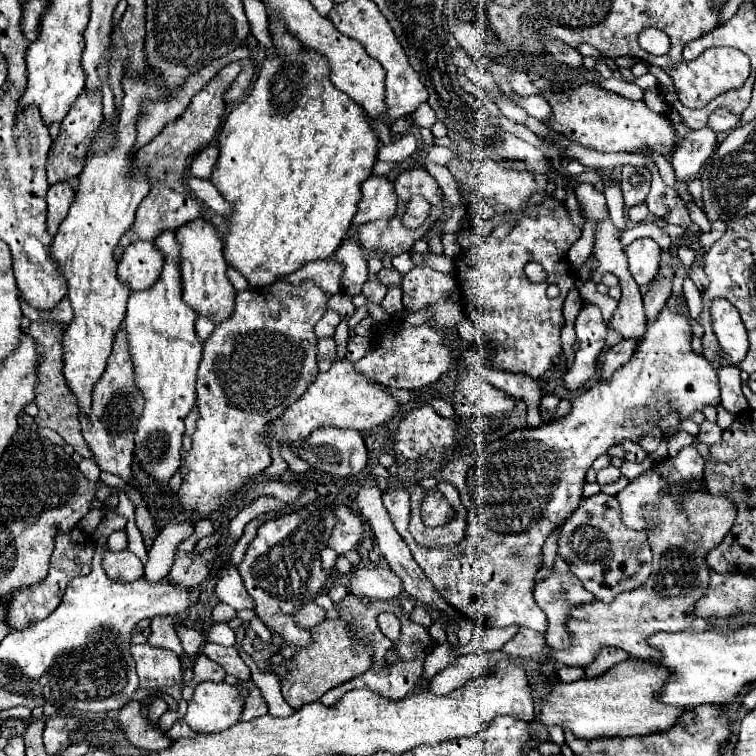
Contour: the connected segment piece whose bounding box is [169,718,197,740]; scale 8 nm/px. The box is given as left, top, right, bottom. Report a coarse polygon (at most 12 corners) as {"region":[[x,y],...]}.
{"region":[[179,718],[171,728],[171,738],[197,736],[193,728],[187,726],[183,718]]}

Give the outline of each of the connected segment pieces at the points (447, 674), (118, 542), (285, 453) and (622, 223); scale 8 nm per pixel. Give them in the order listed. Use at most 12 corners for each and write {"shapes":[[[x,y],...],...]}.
{"shapes":[[[483,654],[455,658],[433,676],[427,692],[443,696],[489,672]],[[115,530],[107,546],[115,552],[127,548],[127,532]],[[286,444],[282,458],[295,473],[306,473],[310,465],[298,458]],[[619,184],[605,188],[605,198],[613,224],[627,228],[625,204]]]}

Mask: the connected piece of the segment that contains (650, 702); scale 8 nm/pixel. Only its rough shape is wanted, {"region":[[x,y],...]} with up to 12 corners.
{"region":[[627,660],[597,678],[557,682],[541,726],[577,738],[647,736],[685,706],[659,688],[667,672]]}

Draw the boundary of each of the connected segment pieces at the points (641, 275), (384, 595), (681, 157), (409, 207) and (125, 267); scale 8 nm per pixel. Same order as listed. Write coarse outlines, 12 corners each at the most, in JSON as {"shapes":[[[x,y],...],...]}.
{"shapes":[[[639,238],[625,248],[639,286],[659,270],[659,244]],[[389,565],[361,566],[349,592],[393,600],[402,582]],[[709,128],[679,138],[671,152],[675,178],[687,182],[717,148]],[[411,196],[405,204],[403,226],[417,230],[431,204],[423,196]],[[153,242],[127,246],[117,276],[133,292],[159,280],[165,258]]]}

